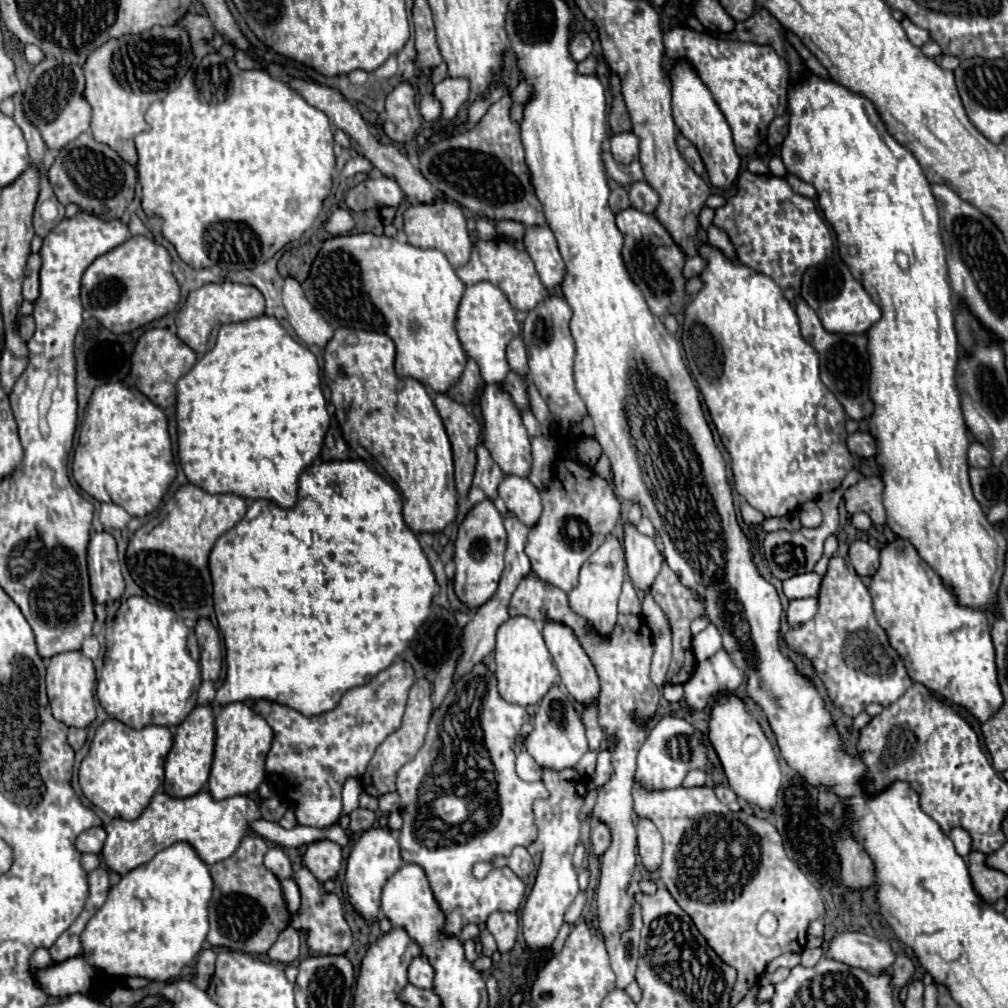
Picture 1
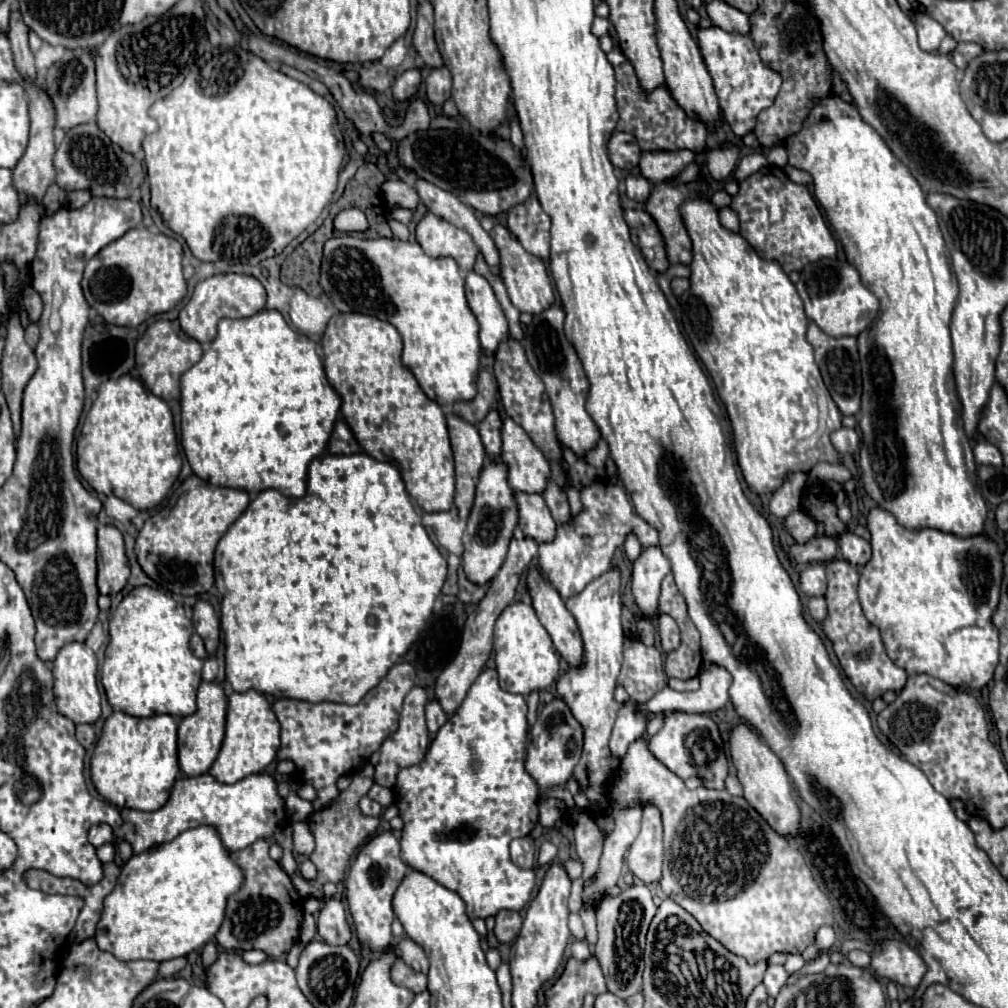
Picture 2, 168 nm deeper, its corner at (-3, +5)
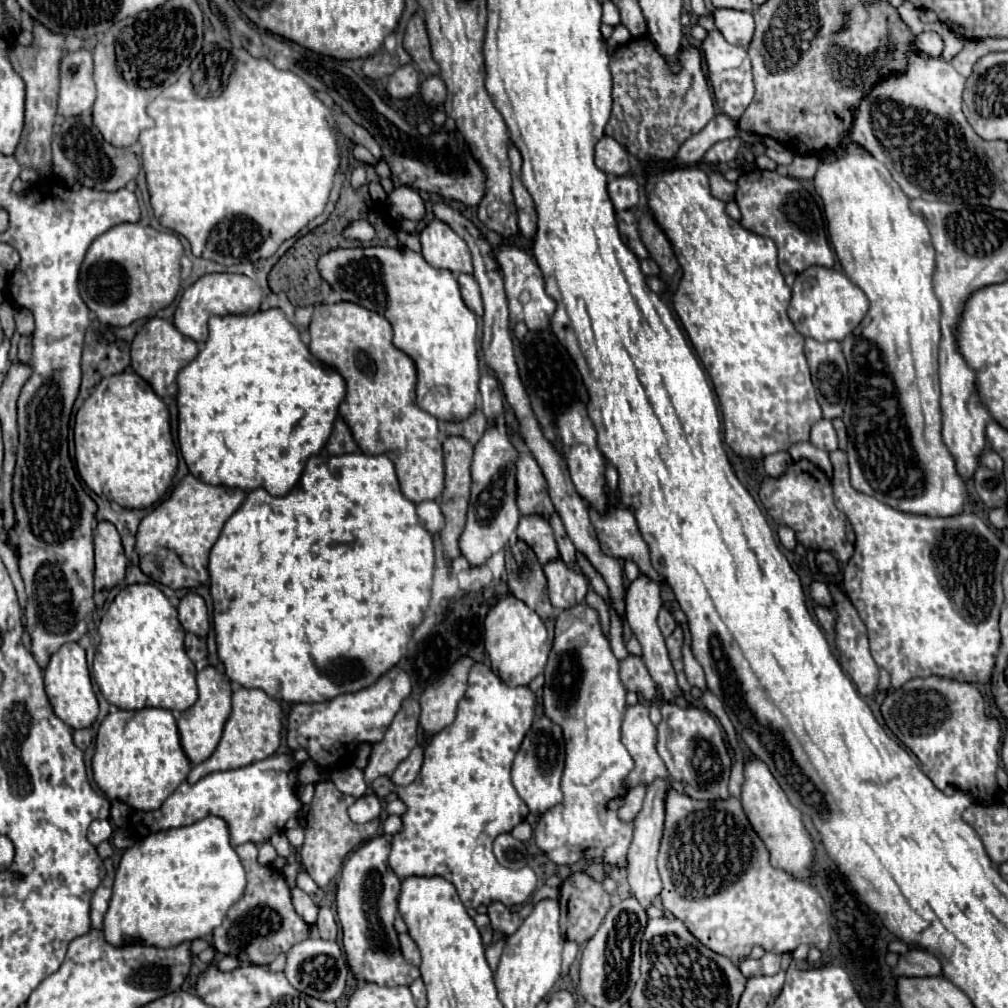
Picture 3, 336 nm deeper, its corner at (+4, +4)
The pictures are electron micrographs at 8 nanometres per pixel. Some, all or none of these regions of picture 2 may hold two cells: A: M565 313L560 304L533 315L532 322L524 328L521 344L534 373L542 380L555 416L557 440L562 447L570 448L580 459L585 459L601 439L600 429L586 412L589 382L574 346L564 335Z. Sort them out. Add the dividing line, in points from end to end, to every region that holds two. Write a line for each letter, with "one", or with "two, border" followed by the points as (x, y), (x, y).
A: one

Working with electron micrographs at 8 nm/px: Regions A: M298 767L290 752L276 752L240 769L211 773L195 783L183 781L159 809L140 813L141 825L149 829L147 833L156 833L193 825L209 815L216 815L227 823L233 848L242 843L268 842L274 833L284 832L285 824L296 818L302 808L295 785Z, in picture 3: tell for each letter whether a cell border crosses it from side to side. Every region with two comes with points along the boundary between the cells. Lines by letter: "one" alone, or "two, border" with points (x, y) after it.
A: one

